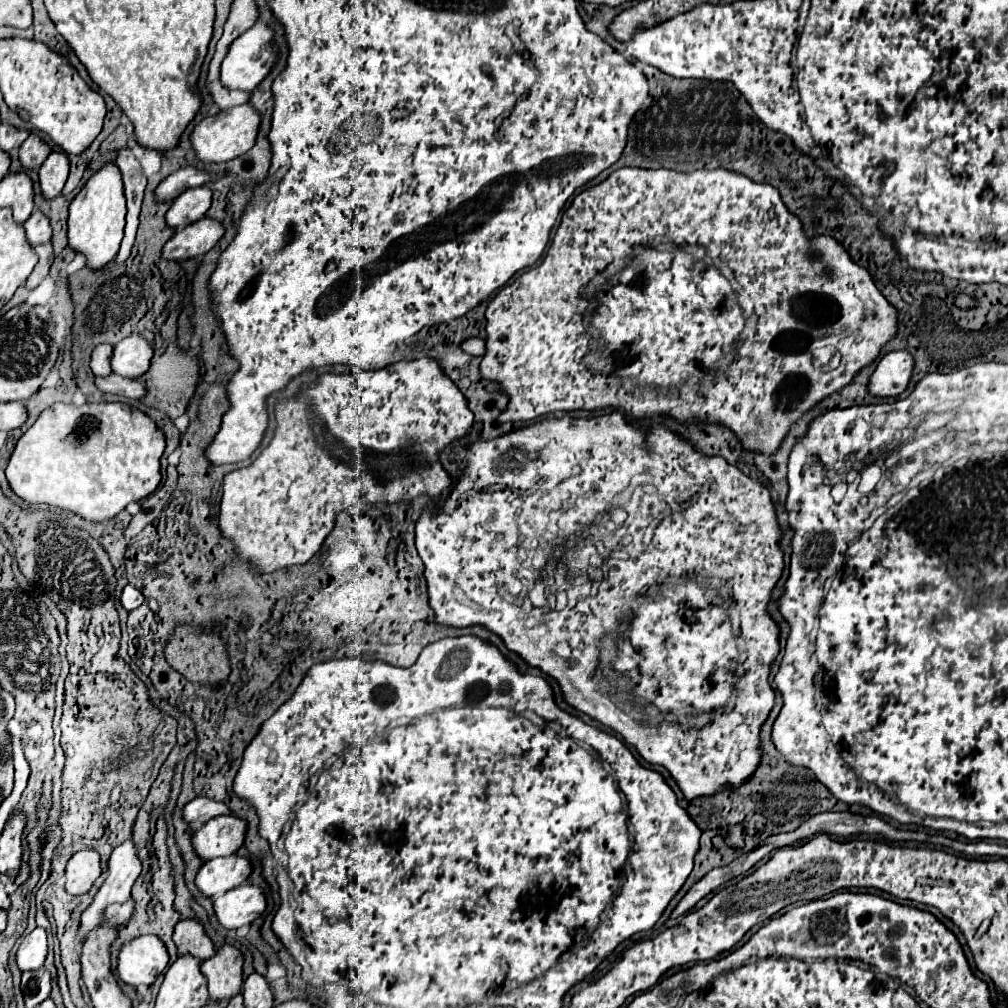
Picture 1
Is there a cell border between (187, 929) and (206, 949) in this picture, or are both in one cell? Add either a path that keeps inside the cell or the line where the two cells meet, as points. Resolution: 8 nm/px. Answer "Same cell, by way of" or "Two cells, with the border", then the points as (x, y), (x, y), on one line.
Same cell, by way of (206, 946)

